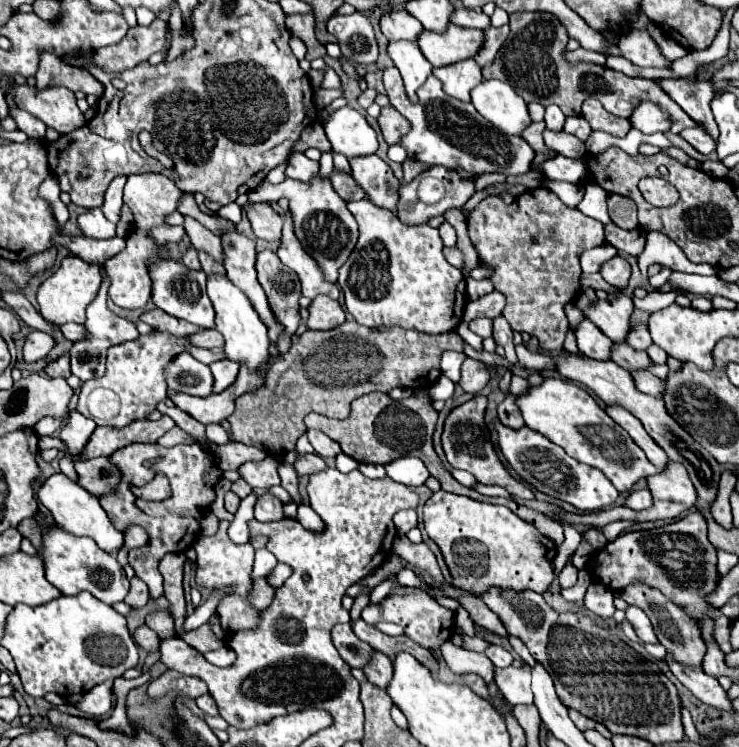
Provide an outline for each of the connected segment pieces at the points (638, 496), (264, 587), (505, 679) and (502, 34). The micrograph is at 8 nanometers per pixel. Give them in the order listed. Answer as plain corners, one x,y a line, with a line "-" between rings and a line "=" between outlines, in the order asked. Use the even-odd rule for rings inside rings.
638,489
632,491
626,499
626,507
634,509
634,511
644,511
648,507
652,507
652,493
648,489
=
268,577
254,579
254,593
252,593
254,601
252,601
252,603
254,603
256,607
260,607
260,609
266,609
266,607
272,603
272,599
274,599
274,593
276,593
276,587
274,587
274,585
270,585
=
506,667
496,669
494,679
498,683
498,689
512,705
532,705
534,697
530,691
530,667
=
504,25
504,27
490,27
490,29
486,29
486,41
484,41
484,49
480,49
480,53
478,53
478,57
474,57
476,59
476,63
482,67
482,65
486,65
486,63
490,63
494,57
496,57
496,53
498,53
498,49
502,47
502,43
506,41
506,37
508,37
508,33
510,33
510,27
508,25

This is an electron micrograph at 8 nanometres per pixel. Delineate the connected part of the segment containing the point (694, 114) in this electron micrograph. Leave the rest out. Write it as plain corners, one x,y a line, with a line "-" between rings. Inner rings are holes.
654,79
662,91
666,91
694,121
700,121
700,125
706,127
708,135
712,139
718,139
716,133
716,121
710,111
710,101
714,97
714,89
704,79

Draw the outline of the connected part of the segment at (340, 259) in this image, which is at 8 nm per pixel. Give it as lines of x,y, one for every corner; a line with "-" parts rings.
318,173
310,181
296,181
286,177
282,183
272,185
262,181
252,193
250,201
278,201
286,197
290,201
290,211
294,219
294,235
298,237
302,249
318,263
326,281
336,283
338,269
346,263
358,241
358,223
348,209
348,203
334,191
330,177
320,177

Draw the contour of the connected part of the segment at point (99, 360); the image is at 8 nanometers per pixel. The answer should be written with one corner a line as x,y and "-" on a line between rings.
108,275
104,278
102,283
102,289
96,297
96,303
88,305
88,319
86,319
86,329
90,331
90,337
84,339
84,341
76,341
74,347
70,349
70,363
72,363
72,373
76,377
80,377
82,381
88,381
88,379
94,379
94,377
102,377
104,375
104,367
106,367
106,351
108,347
112,345
118,345
118,343
126,343
126,341
132,341
136,339
140,333
136,329
134,323
114,315
107,307
108,291
110,285
110,278

